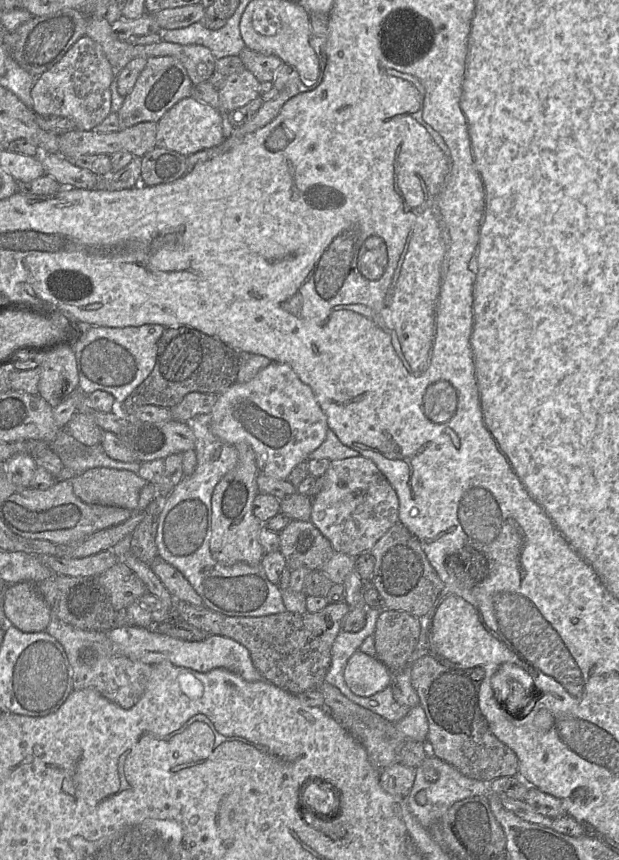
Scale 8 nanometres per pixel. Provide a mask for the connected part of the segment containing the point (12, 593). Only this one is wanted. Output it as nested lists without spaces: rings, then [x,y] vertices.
[[[21,581],[10,584],[2,596],[9,623],[25,633],[46,631],[51,620],[50,607],[38,590],[38,583]]]

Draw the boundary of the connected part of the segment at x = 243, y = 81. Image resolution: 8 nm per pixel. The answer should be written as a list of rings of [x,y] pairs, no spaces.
[[[247,69],[227,76],[219,89],[219,109],[229,112],[246,105],[259,96],[260,82]]]

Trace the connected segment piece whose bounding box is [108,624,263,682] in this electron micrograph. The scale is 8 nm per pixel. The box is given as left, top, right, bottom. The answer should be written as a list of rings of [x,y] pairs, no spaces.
[[[125,625],[108,631],[114,650],[132,660],[155,665],[168,661],[175,666],[206,673],[215,668],[225,668],[246,681],[256,682],[263,677],[252,663],[250,653],[240,643],[220,635],[211,635],[201,641],[184,641],[151,631],[148,627]]]

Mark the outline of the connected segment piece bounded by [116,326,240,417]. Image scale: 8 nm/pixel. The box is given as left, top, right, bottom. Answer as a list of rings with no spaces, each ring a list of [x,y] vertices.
[[[187,326],[167,327],[158,341],[152,372],[116,409],[133,417],[138,408],[146,405],[172,408],[191,392],[220,394],[236,382],[239,368],[234,351],[220,340]]]

